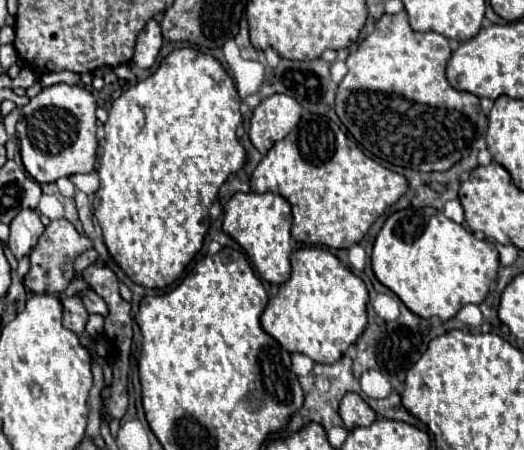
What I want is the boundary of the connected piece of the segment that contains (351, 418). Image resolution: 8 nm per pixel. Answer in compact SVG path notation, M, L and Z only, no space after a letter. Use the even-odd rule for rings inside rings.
M347 393L341 399L341 407L339 407L339 415L345 423L345 429L355 429L355 427L363 427L363 425L371 425L377 415L375 411L357 395L357 393Z

